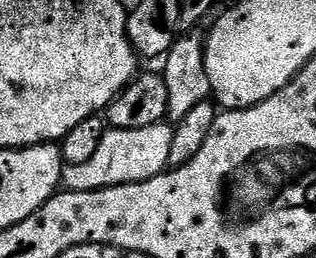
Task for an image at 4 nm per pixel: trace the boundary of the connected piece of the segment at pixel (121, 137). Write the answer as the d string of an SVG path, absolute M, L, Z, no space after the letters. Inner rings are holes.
M165 122L155 124L151 128L106 129L95 156L91 156L91 160L87 160L87 164L64 167L64 189L87 192L88 190L106 190L112 186L151 180L169 166L173 131L174 127Z

